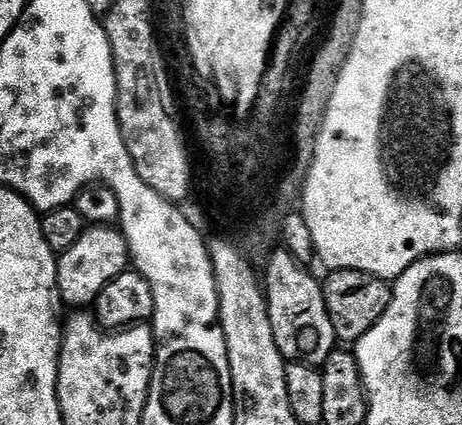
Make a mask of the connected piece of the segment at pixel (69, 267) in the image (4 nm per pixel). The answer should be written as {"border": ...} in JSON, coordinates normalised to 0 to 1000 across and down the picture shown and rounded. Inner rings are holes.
{"border":[[[195,529],[145,593],[123,609],[123,675],[132,689],[132,708],[149,725],[193,725],[208,713],[212,696],[262,645],[284,626],[279,574],[268,551],[251,529]]]}

